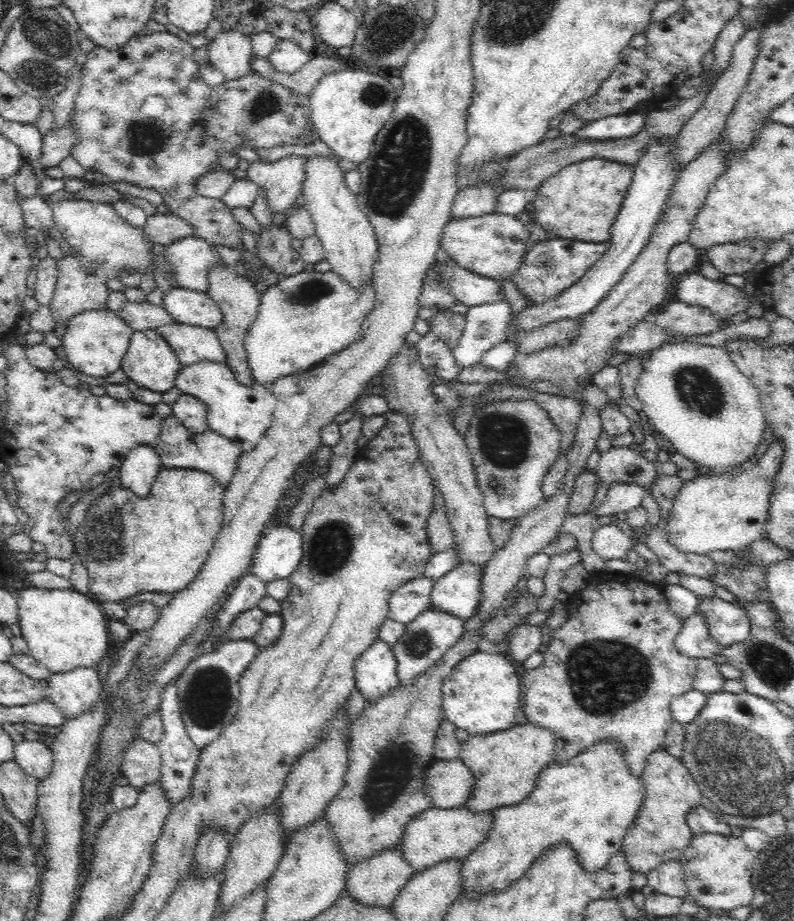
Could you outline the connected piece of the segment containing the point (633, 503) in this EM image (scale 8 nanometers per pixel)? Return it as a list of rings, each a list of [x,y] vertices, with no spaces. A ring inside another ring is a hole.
[[[614,483],[608,486],[608,494],[602,504],[595,508],[599,510],[599,517],[615,517],[619,513],[626,513],[641,506],[646,488],[635,483]]]

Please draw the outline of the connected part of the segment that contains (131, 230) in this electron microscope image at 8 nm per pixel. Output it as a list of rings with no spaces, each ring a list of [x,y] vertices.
[[[76,199],[61,200],[48,207],[52,209],[57,231],[77,255],[57,261],[55,291],[48,305],[58,326],[68,326],[72,316],[84,311],[106,309],[110,292],[106,282],[111,278],[120,279],[120,270],[134,270],[142,276],[155,269],[155,255],[150,251],[154,244],[144,237],[144,227],[132,227],[118,216],[110,203]]]

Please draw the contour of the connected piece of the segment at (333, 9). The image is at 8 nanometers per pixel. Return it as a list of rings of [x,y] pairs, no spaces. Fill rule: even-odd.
[[[337,2],[320,4],[316,12],[311,12],[315,35],[325,45],[339,49],[352,47],[359,22],[352,11],[344,9]]]

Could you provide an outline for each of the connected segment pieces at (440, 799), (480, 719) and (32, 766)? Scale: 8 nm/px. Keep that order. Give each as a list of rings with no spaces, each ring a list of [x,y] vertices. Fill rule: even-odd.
[[[459,758],[434,760],[424,775],[426,793],[432,798],[432,806],[446,810],[463,806],[478,781],[470,767]]]
[[[480,651],[460,661],[455,669],[443,680],[441,686],[443,716],[452,722],[456,728],[468,732],[468,735],[492,734],[508,730],[515,725],[516,711],[522,707],[522,684],[514,666],[504,654],[491,651]]]
[[[24,740],[14,746],[14,761],[20,768],[40,782],[48,778],[53,767],[53,752],[44,743]]]

